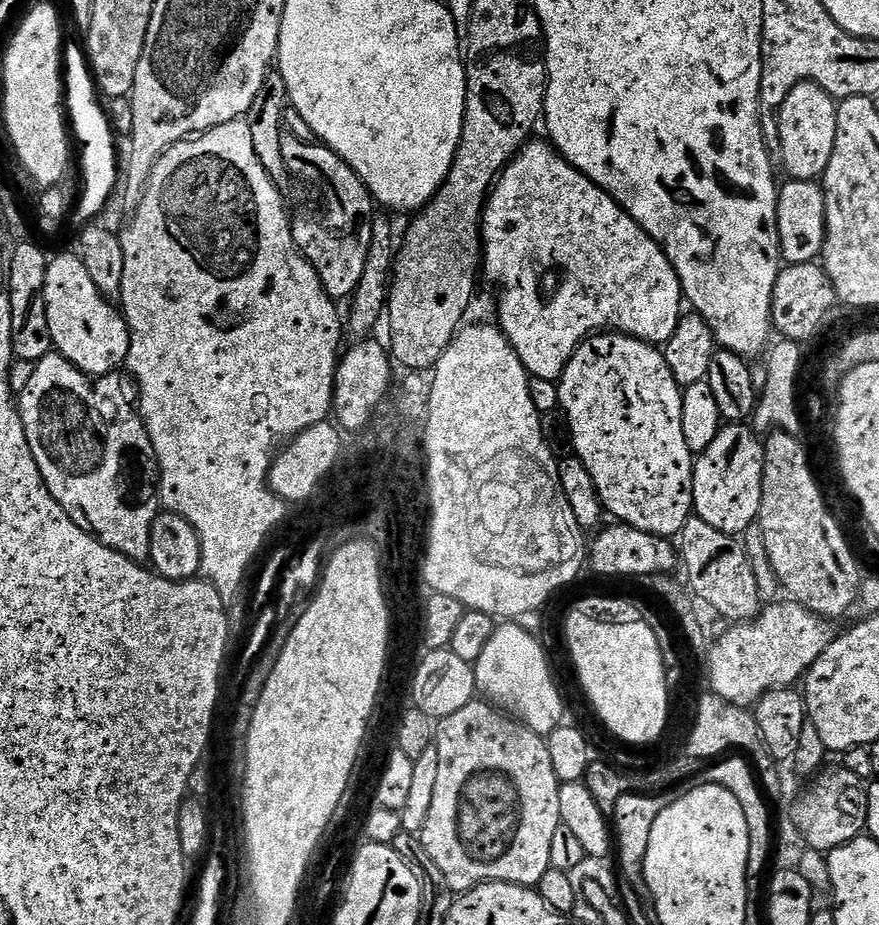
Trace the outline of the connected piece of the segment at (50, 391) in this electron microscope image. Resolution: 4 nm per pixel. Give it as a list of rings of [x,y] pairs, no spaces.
[[[49,354],[38,361],[35,361],[36,368],[27,373],[24,390],[19,393],[18,407],[20,417],[22,418],[22,426],[26,430],[26,442],[30,442],[30,450],[34,462],[38,462],[38,470],[42,474],[42,478],[46,482],[46,486],[50,490],[50,494],[58,501],[66,510],[66,514],[70,514],[70,518],[82,530],[92,533],[97,540],[100,540],[106,547],[120,552],[127,556],[128,559],[137,562],[148,560],[148,551],[150,550],[150,526],[154,522],[154,518],[158,514],[158,480],[154,472],[154,461],[156,459],[156,451],[152,449],[152,443],[148,437],[148,430],[144,426],[144,417],[139,411],[128,401],[128,396],[124,393],[124,388],[120,385],[119,375],[97,376],[95,378],[86,375],[84,372],[77,370],[65,356],[59,354]]]

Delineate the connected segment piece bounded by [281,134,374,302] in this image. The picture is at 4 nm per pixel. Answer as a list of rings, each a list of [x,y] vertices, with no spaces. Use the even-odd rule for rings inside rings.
[[[284,134],[281,138],[282,157],[288,167],[288,175],[297,181],[305,180],[316,187],[316,196],[321,200],[320,208],[308,208],[291,217],[290,231],[296,248],[314,266],[326,294],[337,302],[347,301],[353,295],[362,280],[363,270],[366,268],[367,250],[371,242],[372,215],[374,201],[372,193],[358,178],[358,174],[334,150],[319,142],[307,144],[298,138]]]

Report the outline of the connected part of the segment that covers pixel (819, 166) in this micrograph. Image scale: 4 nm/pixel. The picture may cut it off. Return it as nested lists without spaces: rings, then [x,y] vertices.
[[[814,83],[796,85],[779,110],[778,131],[781,134],[779,163],[784,163],[793,181],[816,182],[821,179],[834,153],[837,133],[837,101],[823,86]]]

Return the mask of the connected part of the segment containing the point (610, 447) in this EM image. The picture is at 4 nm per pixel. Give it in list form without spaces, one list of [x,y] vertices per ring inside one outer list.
[[[596,334],[576,349],[564,367],[558,385],[571,447],[586,470],[590,470],[590,478],[594,478],[594,486],[607,515],[654,536],[679,537],[685,522],[694,512],[694,453],[686,446],[686,434],[682,434],[684,393],[674,374],[670,374],[663,351],[635,336]]]

